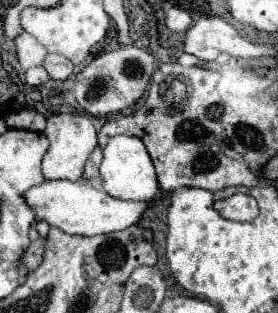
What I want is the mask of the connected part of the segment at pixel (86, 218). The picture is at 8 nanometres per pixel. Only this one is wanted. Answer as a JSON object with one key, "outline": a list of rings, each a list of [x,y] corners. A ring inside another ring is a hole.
{"outline":[[[45,181],[43,185],[37,185],[25,193],[25,199],[29,207],[37,213],[37,219],[45,219],[51,227],[59,227],[61,231],[69,235],[101,235],[101,233],[113,233],[123,231],[131,225],[137,225],[143,217],[143,213],[161,203],[161,199],[153,201],[123,201],[107,195],[103,189],[85,183],[85,181]]]}

